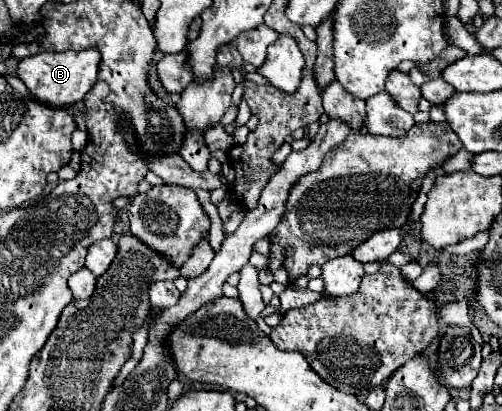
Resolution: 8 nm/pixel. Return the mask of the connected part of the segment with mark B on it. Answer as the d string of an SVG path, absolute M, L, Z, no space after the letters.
M86 49L86 51L64 51L64 53L38 53L28 59L20 59L16 67L18 79L24 81L30 95L44 103L56 107L68 107L84 99L84 95L92 89L92 85L98 79L98 63L100 53L98 49Z

